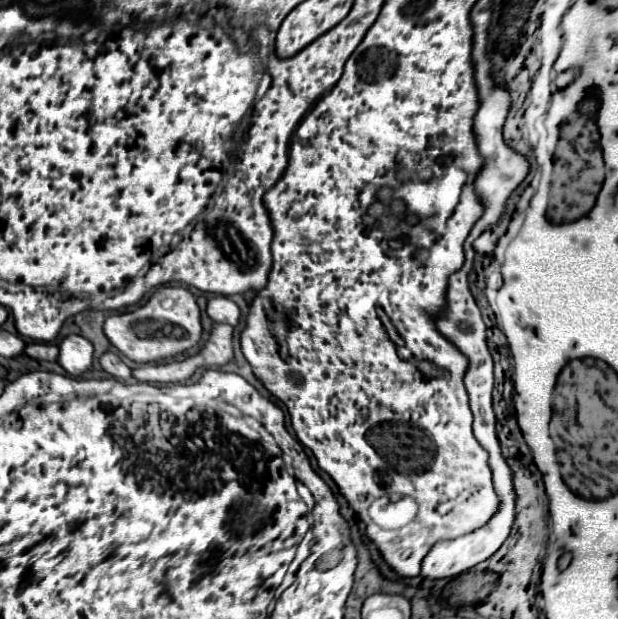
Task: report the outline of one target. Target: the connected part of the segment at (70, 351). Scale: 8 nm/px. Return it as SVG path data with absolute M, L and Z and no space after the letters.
M68 335L60 343L58 363L70 375L82 375L92 365L92 343L82 335Z

